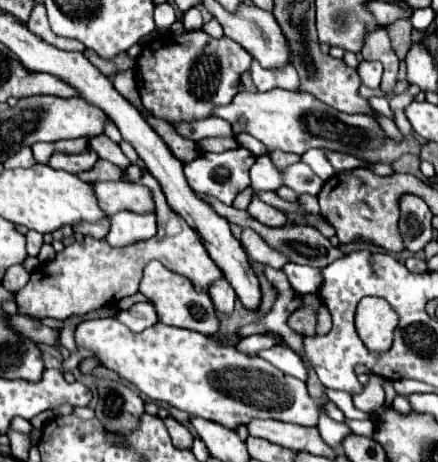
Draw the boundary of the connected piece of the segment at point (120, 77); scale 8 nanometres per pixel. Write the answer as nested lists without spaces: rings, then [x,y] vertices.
[[[124,70],[124,72],[118,72],[114,78],[112,78],[112,84],[114,88],[146,118],[150,116],[150,112],[142,106],[140,102],[140,96],[138,96],[138,90],[136,90],[136,78],[134,78],[134,70]]]

